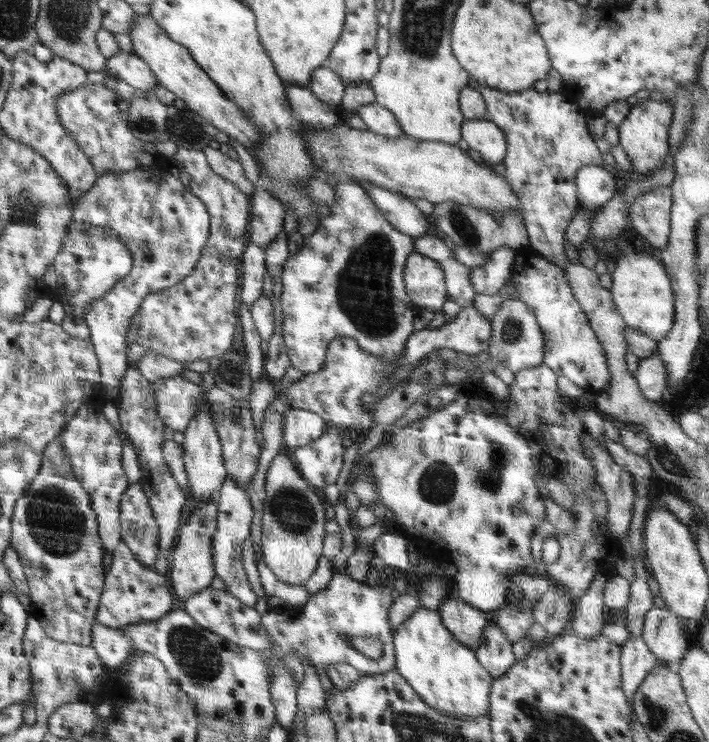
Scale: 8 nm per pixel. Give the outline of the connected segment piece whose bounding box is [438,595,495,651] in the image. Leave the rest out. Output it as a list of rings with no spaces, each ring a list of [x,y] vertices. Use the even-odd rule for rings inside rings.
[[[446,598],[438,613],[442,617],[442,625],[446,627],[458,642],[468,646],[473,651],[484,642],[484,628],[495,618],[493,611],[481,611],[455,598]]]

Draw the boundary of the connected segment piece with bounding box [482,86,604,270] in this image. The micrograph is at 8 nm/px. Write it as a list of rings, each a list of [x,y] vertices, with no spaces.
[[[532,86],[510,92],[484,88],[482,95],[488,119],[502,132],[508,148],[500,166],[506,182],[520,200],[520,210],[528,231],[528,248],[544,259],[566,267],[564,236],[566,227],[580,207],[576,192],[576,173],[582,166],[603,166],[602,152],[588,131],[586,115],[560,92]]]

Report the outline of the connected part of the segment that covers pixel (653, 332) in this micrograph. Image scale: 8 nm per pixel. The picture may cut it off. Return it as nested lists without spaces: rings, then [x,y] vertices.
[[[633,250],[623,254],[612,272],[611,298],[627,328],[646,334],[656,342],[662,341],[674,323],[672,284],[660,262],[644,252]]]

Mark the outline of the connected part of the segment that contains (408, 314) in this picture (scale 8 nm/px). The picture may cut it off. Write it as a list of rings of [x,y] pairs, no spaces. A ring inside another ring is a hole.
[[[355,181],[338,182],[330,210],[330,215],[320,220],[312,235],[304,239],[300,251],[288,258],[281,272],[282,341],[291,366],[304,374],[319,372],[325,366],[330,342],[341,337],[354,340],[370,357],[394,365],[400,362],[402,350],[415,332],[415,305],[404,287],[404,268],[408,256],[415,252],[413,238],[394,228],[374,205],[372,197]]]

